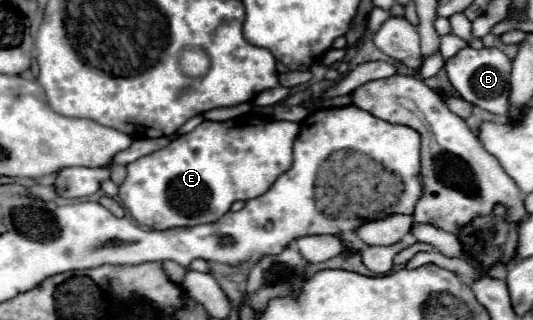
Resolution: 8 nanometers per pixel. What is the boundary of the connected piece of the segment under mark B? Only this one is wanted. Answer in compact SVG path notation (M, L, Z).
M461 49L453 59L445 65L451 85L459 91L459 95L485 111L491 111L499 117L505 117L511 109L509 105L509 75L511 75L511 59L499 49Z

